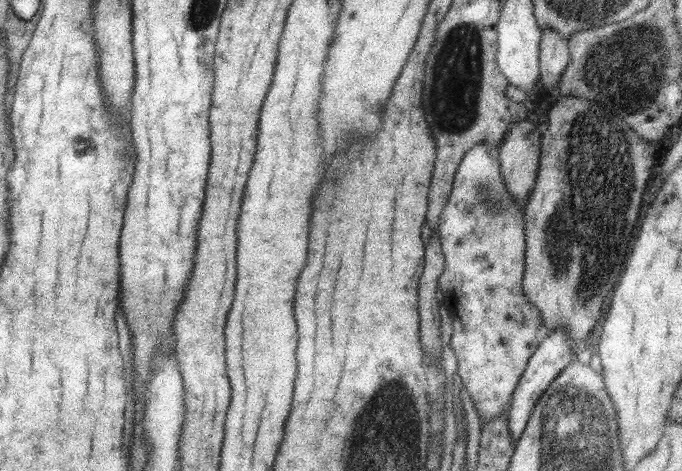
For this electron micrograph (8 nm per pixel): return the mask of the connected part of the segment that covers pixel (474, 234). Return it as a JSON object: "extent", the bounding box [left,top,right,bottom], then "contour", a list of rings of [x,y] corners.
{"extent":[438,144,549,424],"contour":[[[476,144],[464,154],[438,228],[446,262],[439,286],[453,321],[451,348],[481,424],[512,404],[528,360],[549,332],[524,294],[524,207],[508,192],[500,165],[499,147],[490,144]]]}

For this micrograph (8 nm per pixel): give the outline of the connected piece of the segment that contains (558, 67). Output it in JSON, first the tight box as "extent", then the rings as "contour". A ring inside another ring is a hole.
{"extent":[540,28,571,92],"contour":[[[542,28],[540,41],[540,87],[541,91],[550,92],[550,88],[559,84],[562,72],[571,59],[569,40],[560,36],[554,28]]]}

